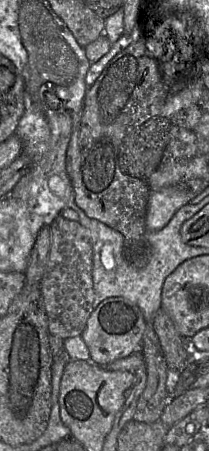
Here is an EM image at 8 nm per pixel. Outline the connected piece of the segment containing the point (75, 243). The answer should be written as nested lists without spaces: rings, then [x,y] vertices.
[[[58,215],[51,227],[51,248],[40,290],[49,333],[61,339],[81,336],[93,312],[93,247],[88,230],[79,222]]]

